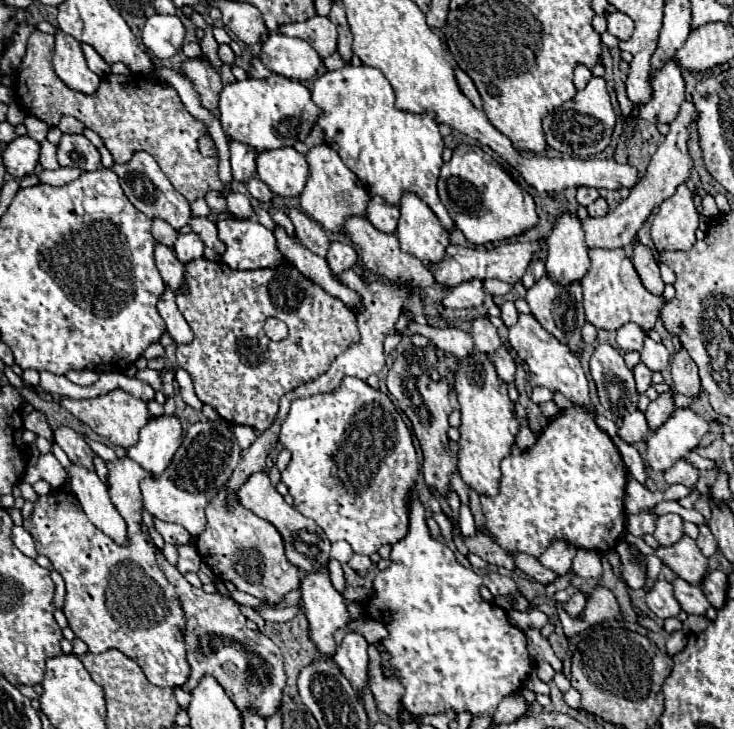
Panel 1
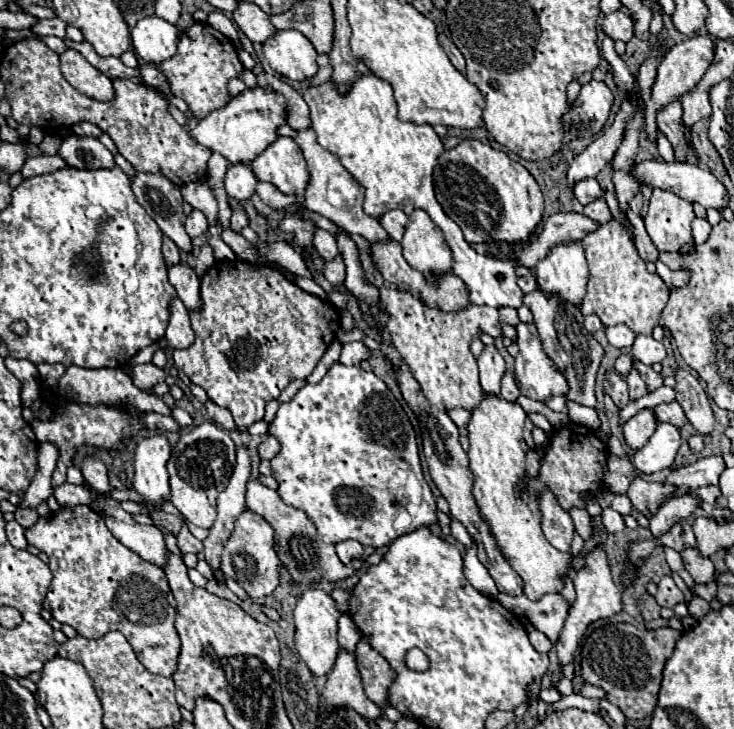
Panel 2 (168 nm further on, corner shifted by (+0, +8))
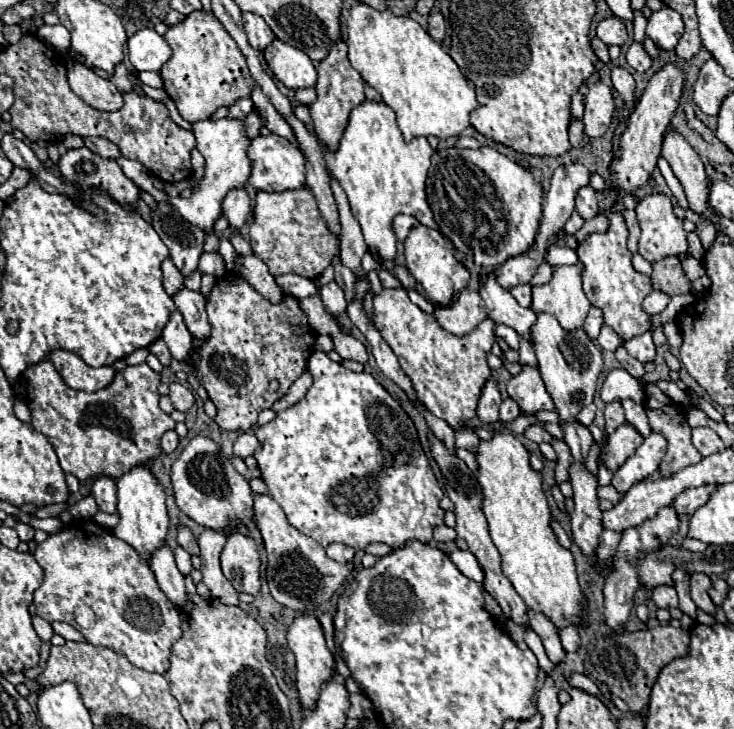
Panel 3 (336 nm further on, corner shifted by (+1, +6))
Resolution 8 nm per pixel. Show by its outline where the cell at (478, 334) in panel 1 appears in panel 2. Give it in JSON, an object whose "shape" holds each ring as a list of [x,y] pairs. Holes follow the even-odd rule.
{"shape":[[[493,344],[485,346],[481,356],[477,358],[477,364],[479,364],[479,378],[481,378],[483,392],[499,394],[501,376],[505,372],[505,360],[499,354],[499,350]]]}

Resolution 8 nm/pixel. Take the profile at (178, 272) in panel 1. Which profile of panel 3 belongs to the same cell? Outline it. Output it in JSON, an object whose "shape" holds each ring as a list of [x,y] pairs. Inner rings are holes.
{"shape":[[[182,288],[174,296],[176,310],[182,314],[184,324],[188,332],[198,338],[198,340],[208,340],[210,338],[210,324],[206,318],[206,300],[200,292],[192,292],[188,288]]]}

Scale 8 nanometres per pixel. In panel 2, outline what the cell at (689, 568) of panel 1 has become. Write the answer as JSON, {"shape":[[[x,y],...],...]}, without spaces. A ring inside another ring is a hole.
{"shape":[[[685,548],[681,552],[681,558],[683,558],[683,566],[685,570],[693,576],[693,580],[697,584],[703,584],[703,582],[711,582],[715,578],[715,568],[713,568],[713,562],[705,556],[699,554],[697,548]]]}

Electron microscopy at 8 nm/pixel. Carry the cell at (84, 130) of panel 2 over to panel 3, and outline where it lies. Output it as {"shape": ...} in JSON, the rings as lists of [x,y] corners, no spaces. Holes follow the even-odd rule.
{"shape":[[[84,138],[86,148],[90,148],[94,154],[102,156],[102,158],[110,158],[110,160],[118,160],[122,154],[118,150],[116,144],[112,144],[106,138]]]}

